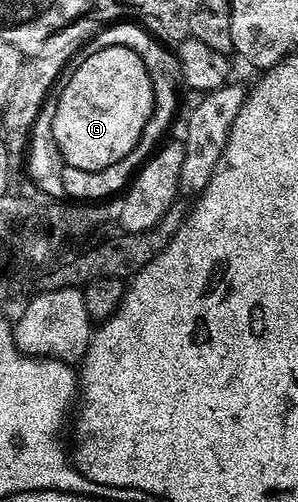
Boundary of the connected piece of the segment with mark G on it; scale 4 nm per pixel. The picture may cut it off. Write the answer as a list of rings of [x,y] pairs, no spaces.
[[[113,47],[99,50],[87,60],[83,61],[74,71],[68,72],[67,78],[64,80],[65,88],[60,88],[58,97],[58,109],[55,110],[55,141],[59,145],[62,157],[65,158],[66,164],[80,171],[98,171],[107,165],[111,165],[115,161],[119,161],[123,157],[127,157],[127,153],[131,153],[135,149],[135,145],[139,141],[139,137],[143,133],[145,124],[153,115],[153,90],[151,89],[151,77],[147,77],[147,69],[143,65],[143,61],[131,49],[125,47]]]

